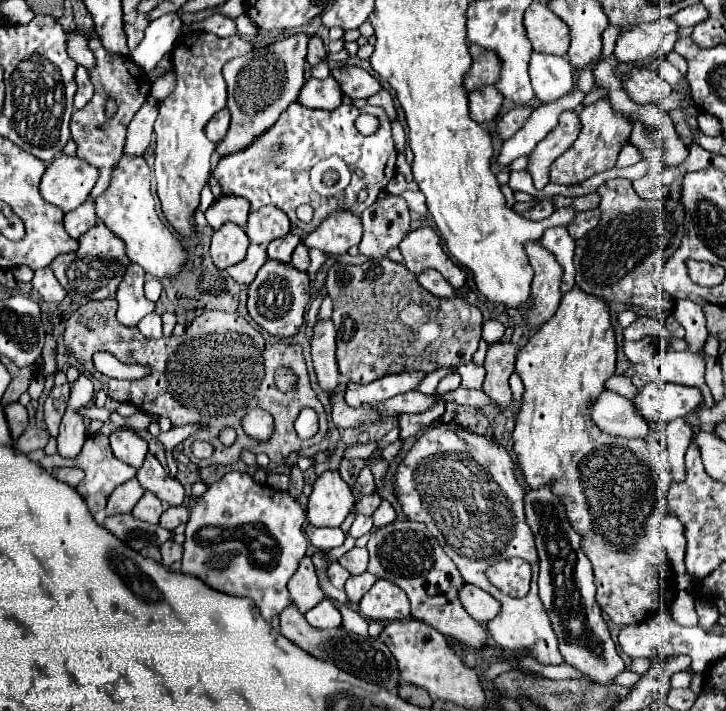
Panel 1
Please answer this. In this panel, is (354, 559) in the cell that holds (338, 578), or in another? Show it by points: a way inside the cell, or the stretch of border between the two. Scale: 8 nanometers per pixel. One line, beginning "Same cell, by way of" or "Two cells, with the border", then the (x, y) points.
Two cells, with the border (337, 561), (339, 564), (341, 564), (341, 566), (343, 566), (343, 568), (346, 568), (352, 575)

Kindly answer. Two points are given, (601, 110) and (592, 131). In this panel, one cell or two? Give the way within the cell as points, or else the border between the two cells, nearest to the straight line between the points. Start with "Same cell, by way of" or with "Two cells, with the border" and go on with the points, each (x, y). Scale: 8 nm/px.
Same cell, by way of (597, 121)

